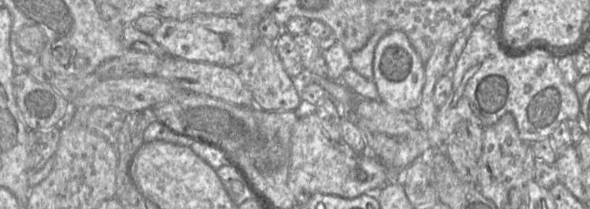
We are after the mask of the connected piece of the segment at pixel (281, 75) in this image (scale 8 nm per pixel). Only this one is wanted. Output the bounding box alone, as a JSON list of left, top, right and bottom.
[234,40,301,111]

